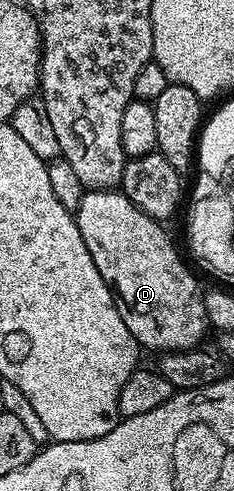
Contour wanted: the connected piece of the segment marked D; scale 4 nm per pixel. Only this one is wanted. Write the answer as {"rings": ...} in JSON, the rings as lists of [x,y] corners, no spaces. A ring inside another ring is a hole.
{"rings":[[[117,189],[88,190],[75,216],[79,235],[83,235],[83,243],[87,243],[87,251],[91,251],[91,259],[95,259],[99,275],[103,275],[107,287],[113,292],[119,315],[123,315],[123,323],[127,323],[127,331],[131,331],[138,346],[142,350],[157,349],[158,354],[198,348],[204,342],[201,340],[207,330],[203,289],[197,286],[196,275],[185,266],[172,239],[165,234],[166,226],[143,215],[143,211],[139,211],[139,207],[135,207],[135,203],[131,203],[131,199]]]}

